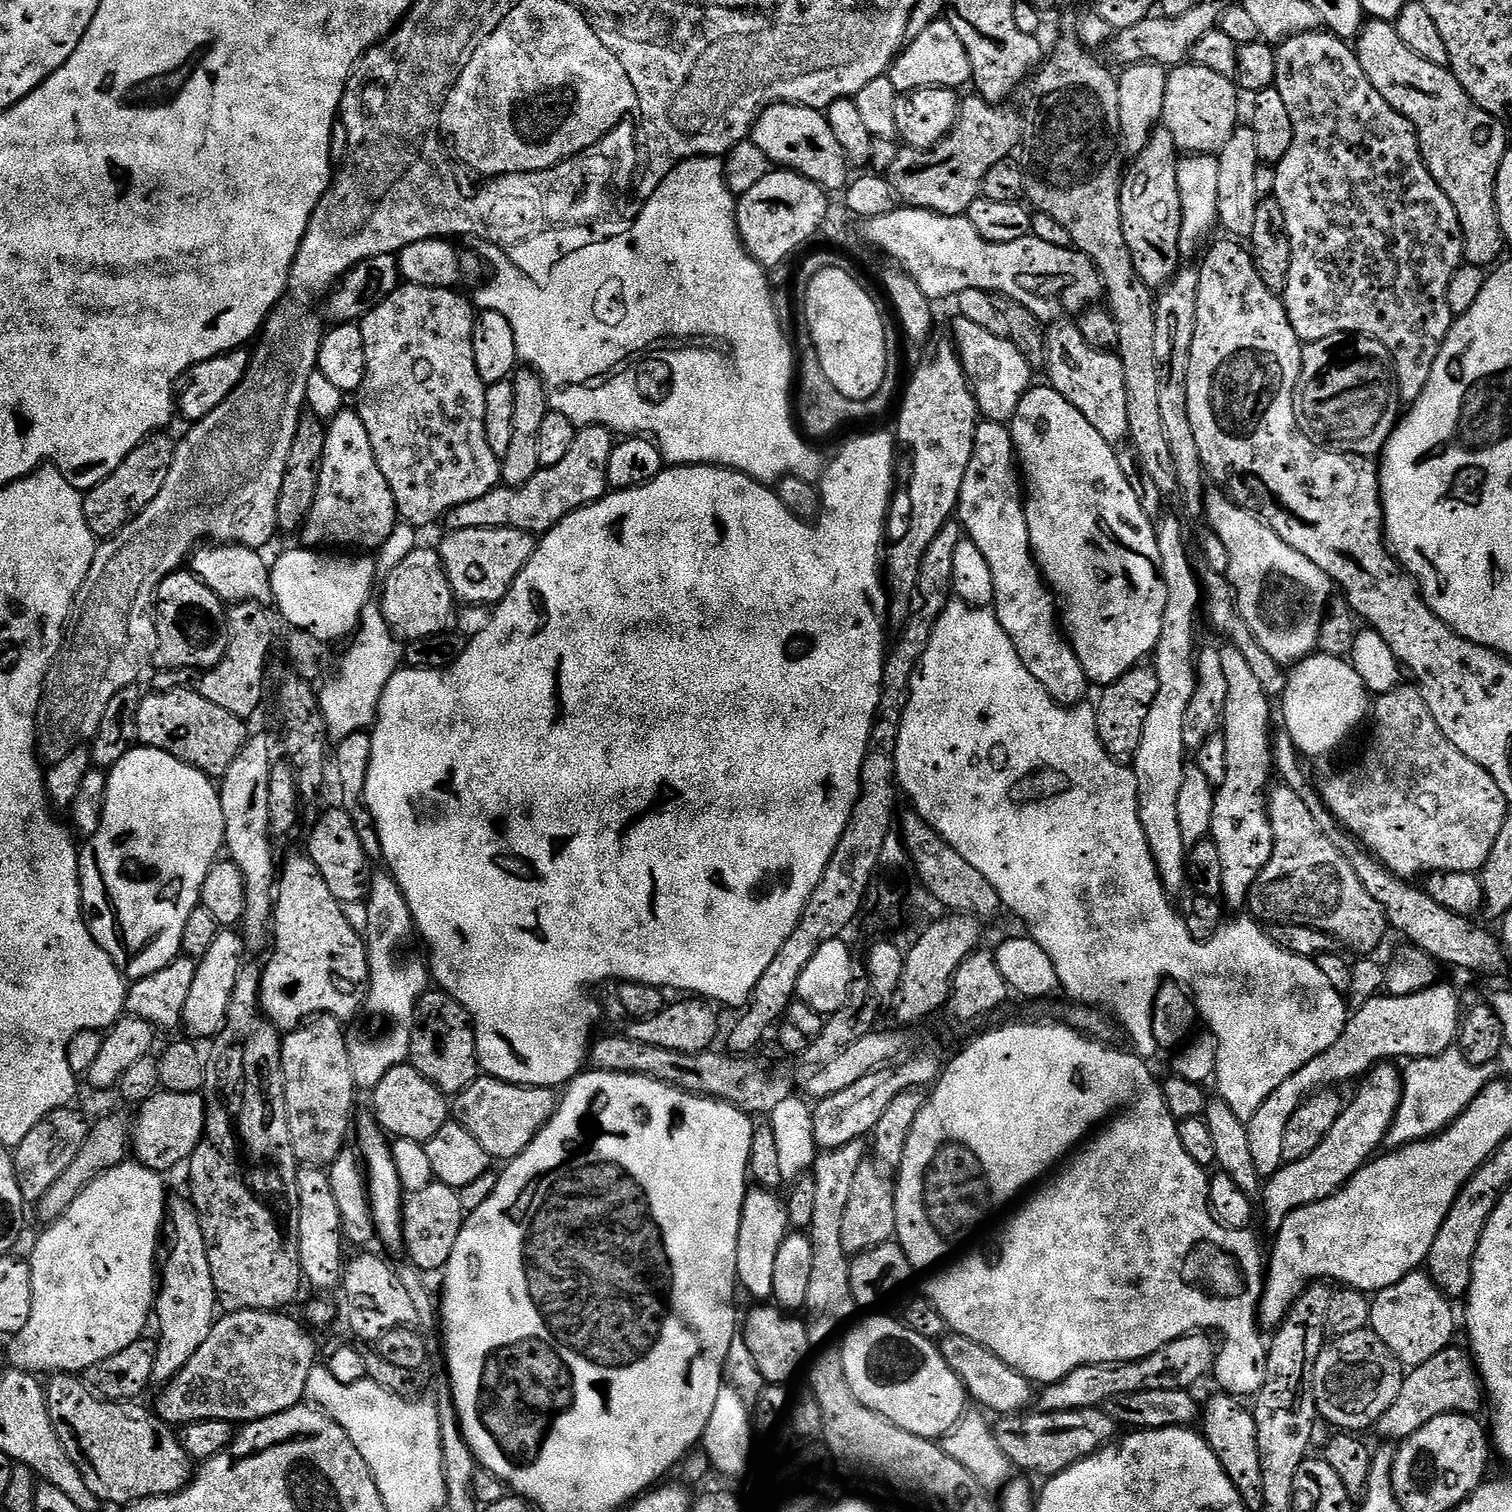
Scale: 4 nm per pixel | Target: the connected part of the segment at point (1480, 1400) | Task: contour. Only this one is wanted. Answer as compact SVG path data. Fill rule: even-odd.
M1456 1347L1444 1348L1438 1354L1434 1354L1434 1358L1430 1358L1425 1364L1415 1365L1405 1375L1402 1394L1398 1394L1398 1402L1394 1402L1394 1406L1390 1406L1390 1410L1386 1410L1386 1414L1382 1414L1382 1418L1376 1422L1375 1431L1377 1433L1381 1432L1388 1440L1403 1442L1418 1430L1422 1430L1422 1426L1426 1426L1426 1422L1434 1422L1434 1418L1439 1416L1445 1416L1451 1412L1479 1413L1479 1408L1486 1404L1486 1389L1484 1381L1480 1378L1480 1369L1476 1367L1471 1351L1464 1349L1463 1352L1462 1349Z

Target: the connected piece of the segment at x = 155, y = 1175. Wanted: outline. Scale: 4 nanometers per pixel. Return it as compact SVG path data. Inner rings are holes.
M132 1160L124 1161L114 1170L100 1175L90 1186L86 1186L66 1210L66 1214L60 1220L51 1221L48 1229L43 1229L38 1238L38 1246L31 1258L32 1285L34 1286L34 1302L30 1310L30 1322L20 1331L19 1339L24 1340L24 1356L32 1360L31 1371L36 1374L84 1374L90 1366L110 1358L110 1354L118 1354L118 1350L126 1350L134 1341L145 1335L144 1327L154 1312L154 1305L158 1295L158 1256L156 1260L156 1247L160 1244L160 1227L166 1224L166 1195L164 1196L165 1177L161 1173L150 1170L146 1165Z

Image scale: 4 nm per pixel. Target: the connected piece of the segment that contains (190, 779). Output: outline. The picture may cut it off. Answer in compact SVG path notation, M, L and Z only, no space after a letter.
M137 746L132 748L122 762L118 762L107 773L108 789L106 790L106 806L102 814L102 826L98 826L98 834L87 837L88 844L79 849L80 853L80 897L84 907L84 918L88 921L88 929L92 935L92 941L118 966L118 970L123 972L129 981L135 982L146 978L150 974L158 974L162 969L169 968L171 964L181 955L182 952L182 930L186 930L186 921L190 914L200 904L200 891L202 882L206 882L206 874L217 863L224 842L224 815L222 814L222 802L217 785L213 777L201 772L192 764L182 762L170 754L166 754L157 748L146 748Z

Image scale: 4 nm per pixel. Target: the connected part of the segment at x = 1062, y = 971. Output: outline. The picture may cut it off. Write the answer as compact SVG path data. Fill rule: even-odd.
M959 598L949 599L945 604L944 609L940 612L938 622L934 626L932 631L932 637L930 638L930 646L926 646L926 654L922 654L918 665L918 674L912 678L912 689L910 690L910 698L908 699L908 705L904 711L904 717L900 723L900 733L898 734L898 750L896 751L896 779L895 779L899 791L904 792L912 799L911 807L923 820L928 823L932 829L938 833L945 842L950 846L954 846L954 850L958 850L958 854L962 854L962 858L966 858L966 862L970 862L970 866L974 866L974 870L978 870L988 879L990 886L994 886L994 890L998 890L1000 895L1001 905L1005 909L1008 908L1025 924L1027 935L1034 941L1038 942L1038 946L1042 946L1042 950L1046 950L1046 954L1050 954L1050 958L1054 962L1054 966L1058 970L1058 982L1062 992L1065 992L1068 996L1073 996L1075 1003L1080 1006L1087 1006L1090 1008L1099 1008L1103 1010L1126 1035L1132 1039L1131 1047L1134 1049L1135 1055L1141 1058L1149 1058L1154 1054L1157 1055L1158 1049L1156 1047L1156 1039L1154 1038L1154 1026L1152 1025L1152 1015L1154 1014L1154 998L1158 994L1161 984L1165 982L1175 982L1184 985L1189 992L1192 993L1193 1000L1196 1001L1196 1011L1199 1019L1204 1020L1206 1023L1207 1031L1212 1033L1212 1037L1218 1042L1218 1062L1216 1063L1216 1074L1214 1077L1214 1084L1220 1087L1218 1092L1219 1099L1224 1100L1229 1106L1230 1110L1234 1110L1234 1114L1238 1114L1238 1118L1242 1118L1246 1122L1252 1115L1256 1114L1258 1108L1262 1106L1262 1102L1266 1101L1266 1098L1270 1094L1274 1093L1274 1090L1278 1089L1278 1086L1282 1082L1286 1081L1286 1078L1290 1078L1295 1071L1301 1070L1311 1059L1316 1058L1322 1054L1323 1051L1330 1049L1338 1042L1339 1036L1344 1030L1344 1026L1350 1017L1350 1008L1346 1003L1345 997L1338 990L1330 984L1330 980L1326 978L1325 974L1322 974L1322 970L1319 969L1316 960L1307 960L1302 958L1298 954L1290 954L1290 950L1282 950L1272 940L1271 935L1267 931L1264 932L1259 928L1257 921L1253 919L1251 915L1240 914L1237 920L1229 919L1218 930L1218 934L1214 934L1214 938L1209 940L1196 940L1190 934L1190 930L1186 930L1186 922L1183 915L1171 904L1169 893L1164 890L1164 883L1160 880L1160 875L1156 869L1156 863L1154 858L1150 854L1150 846L1146 842L1146 834L1142 830L1142 822L1140 821L1140 815L1138 814L1138 782L1136 781L1135 771L1127 763L1121 762L1114 756L1108 755L1108 751L1102 746L1102 742L1098 738L1098 726L1096 725L1096 710L1095 707L1088 702L1081 702L1075 706L1065 706L1063 704L1057 704L1056 699L1048 693L1042 686L1042 682L1038 682L1038 678L1034 678L1034 674L1030 674L1030 670L1026 670L1026 666L1022 666L1022 658L1018 658L1018 650L1014 650L1014 642L1010 642L1010 638L1006 634L1006 630L1002 630L1002 626L998 622L995 611L988 606L973 606L971 604L964 603Z

